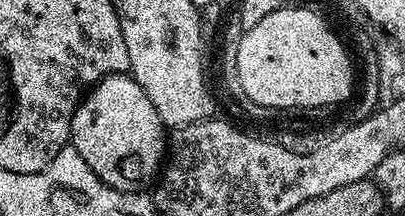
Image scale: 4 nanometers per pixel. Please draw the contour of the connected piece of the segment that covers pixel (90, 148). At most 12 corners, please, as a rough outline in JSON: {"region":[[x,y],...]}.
{"region":[[128,73],[77,105],[69,142],[103,184],[154,185],[167,127]]}

